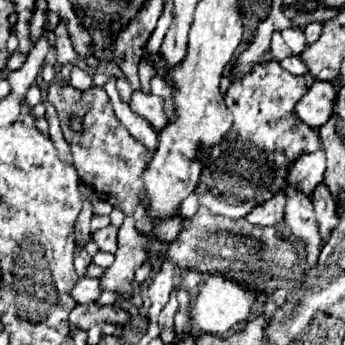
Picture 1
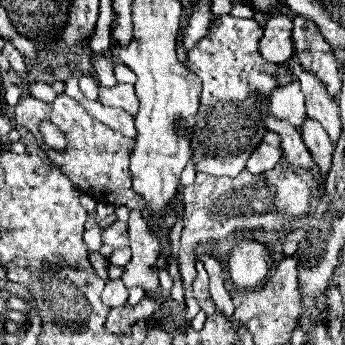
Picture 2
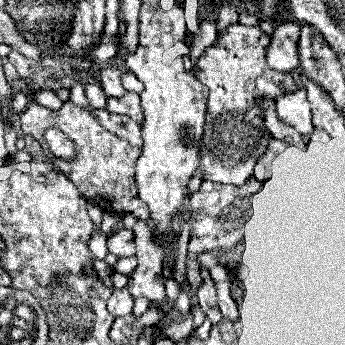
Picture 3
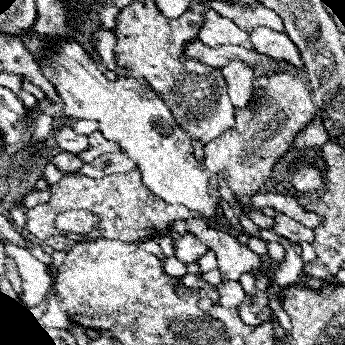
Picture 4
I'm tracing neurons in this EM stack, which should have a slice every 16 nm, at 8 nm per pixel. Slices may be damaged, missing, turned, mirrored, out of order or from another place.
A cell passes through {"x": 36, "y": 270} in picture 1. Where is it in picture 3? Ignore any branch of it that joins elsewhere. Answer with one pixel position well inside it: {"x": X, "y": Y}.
{"x": 41, "y": 216}

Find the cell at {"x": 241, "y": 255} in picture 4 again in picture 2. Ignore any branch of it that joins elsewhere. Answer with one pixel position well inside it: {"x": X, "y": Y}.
{"x": 142, "y": 272}

